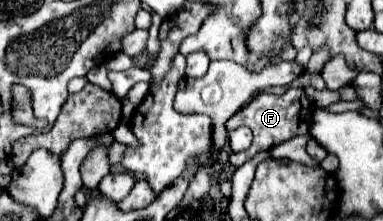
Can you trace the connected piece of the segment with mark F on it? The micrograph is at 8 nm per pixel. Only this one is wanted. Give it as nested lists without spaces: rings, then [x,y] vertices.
[[[291,87],[289,91],[281,96],[261,93],[248,102],[248,106],[244,106],[240,112],[236,112],[226,128],[228,130],[234,130],[238,126],[248,126],[254,134],[254,140],[252,140],[252,146],[246,150],[246,152],[238,152],[238,154],[232,154],[230,156],[230,164],[232,166],[242,166],[246,160],[250,160],[256,152],[260,150],[270,150],[278,144],[282,144],[284,140],[292,138],[292,136],[298,136],[298,134],[306,134],[308,128],[310,128],[310,120],[312,120],[312,110],[314,106],[306,100],[300,100],[303,95],[303,90]]]

